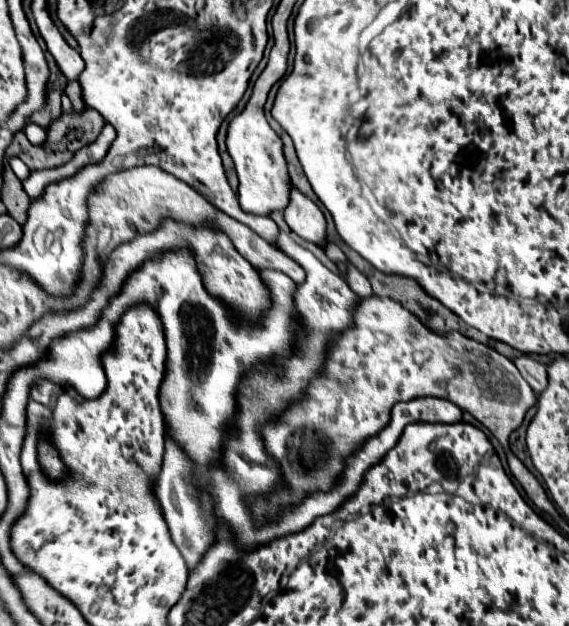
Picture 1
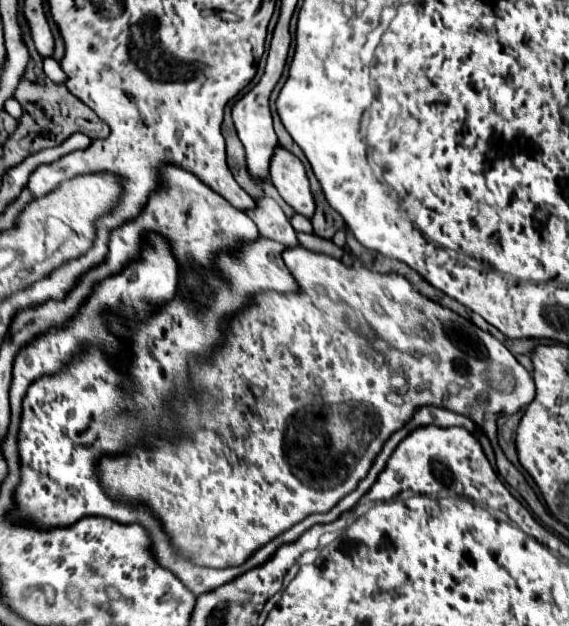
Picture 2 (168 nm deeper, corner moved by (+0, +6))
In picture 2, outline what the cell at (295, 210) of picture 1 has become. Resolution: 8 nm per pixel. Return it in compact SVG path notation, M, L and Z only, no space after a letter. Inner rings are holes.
M277 147L271 159L269 173L279 195L293 207L293 211L311 219L315 213L315 201L309 189L309 179L305 175L303 163L287 149Z

